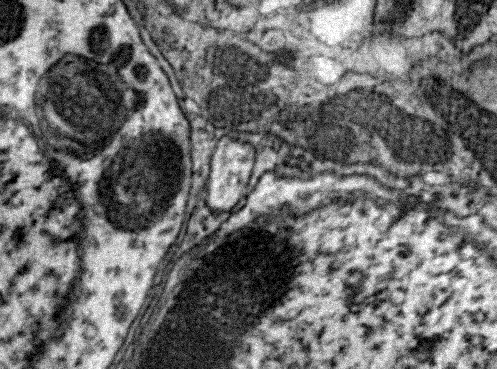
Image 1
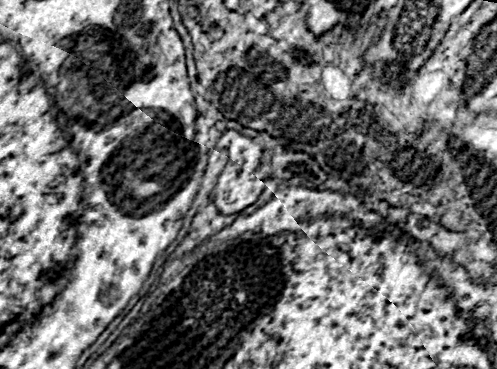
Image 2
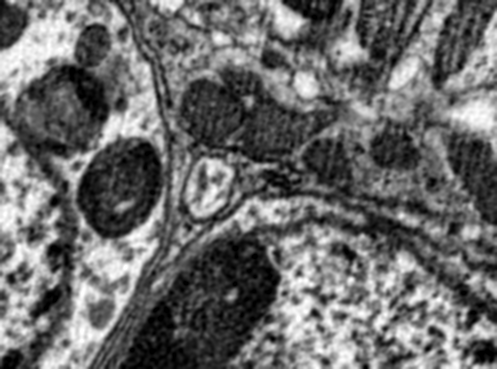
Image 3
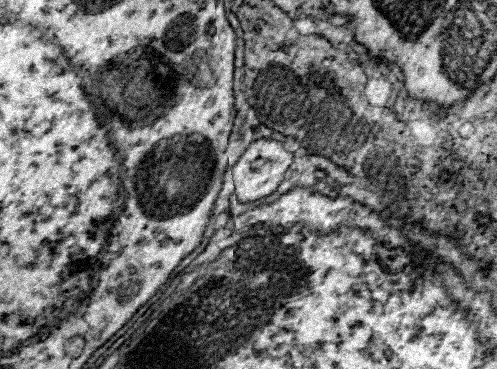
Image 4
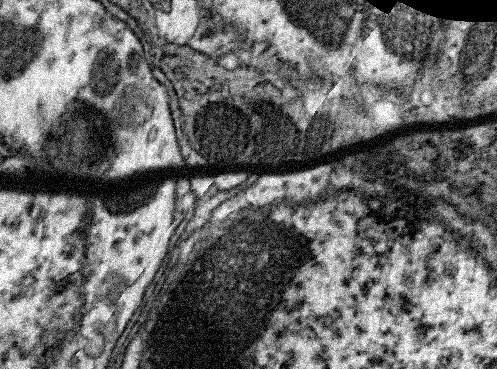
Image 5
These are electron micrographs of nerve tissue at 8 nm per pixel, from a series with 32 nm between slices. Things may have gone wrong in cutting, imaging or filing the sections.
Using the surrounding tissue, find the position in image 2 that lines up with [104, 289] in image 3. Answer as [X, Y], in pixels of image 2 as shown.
[116, 268]

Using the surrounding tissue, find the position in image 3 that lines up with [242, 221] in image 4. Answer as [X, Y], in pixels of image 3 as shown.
[203, 242]

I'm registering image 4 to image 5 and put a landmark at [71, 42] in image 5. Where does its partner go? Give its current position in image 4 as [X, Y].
[155, 2]

